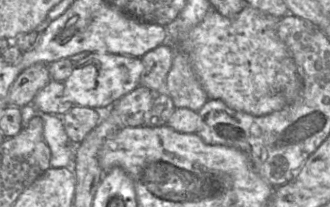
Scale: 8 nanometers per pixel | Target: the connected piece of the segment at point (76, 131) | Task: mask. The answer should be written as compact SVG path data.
M73 105L62 116L62 123L68 138L80 143L97 126L101 120L100 113L90 107Z

